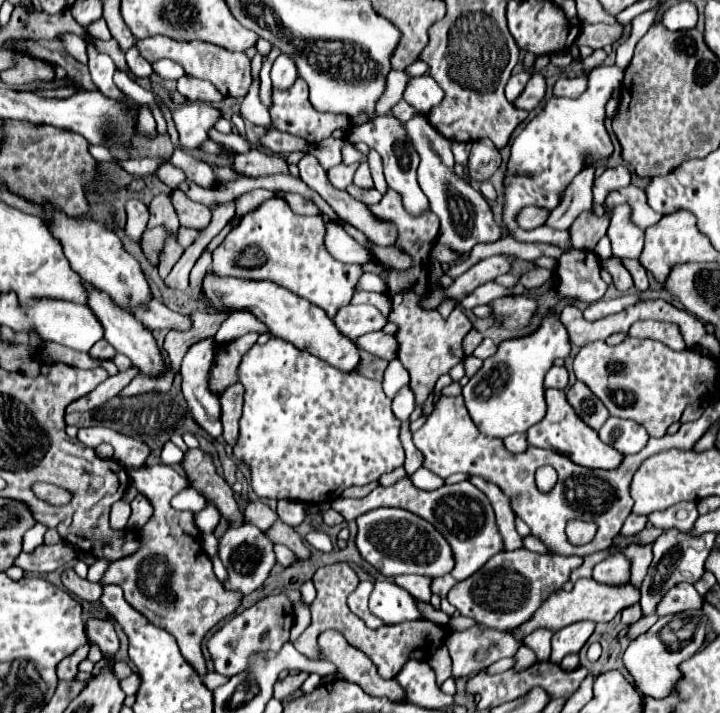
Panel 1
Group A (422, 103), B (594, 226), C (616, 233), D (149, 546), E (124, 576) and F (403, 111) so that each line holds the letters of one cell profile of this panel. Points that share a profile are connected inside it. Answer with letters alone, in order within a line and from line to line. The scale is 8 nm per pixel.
A
B
C
D E
F

